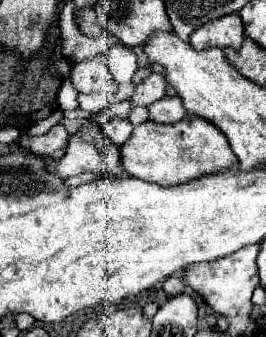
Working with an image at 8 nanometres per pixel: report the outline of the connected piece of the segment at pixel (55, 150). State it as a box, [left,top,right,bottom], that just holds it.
[20,124,70,160]

